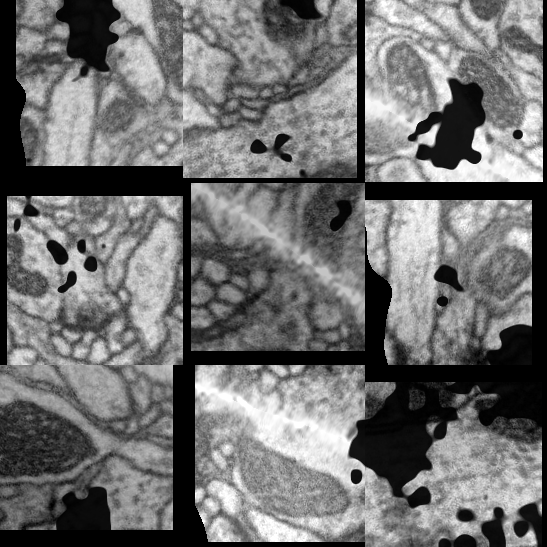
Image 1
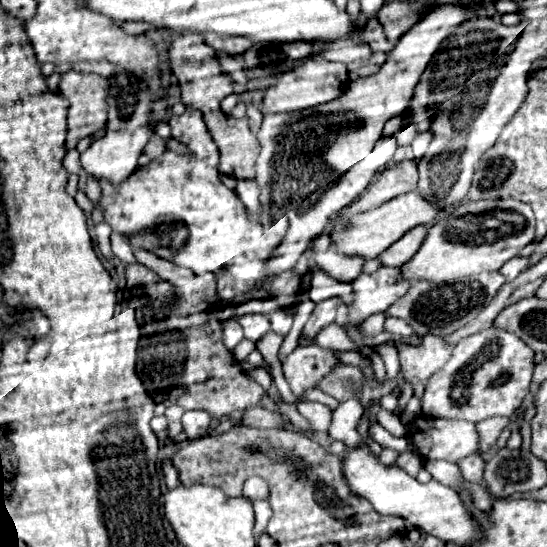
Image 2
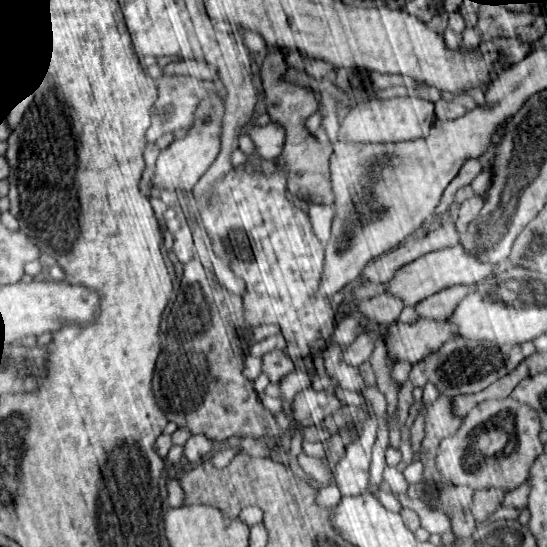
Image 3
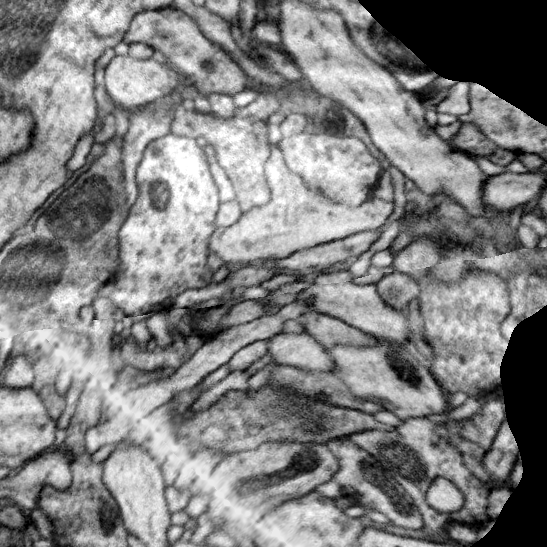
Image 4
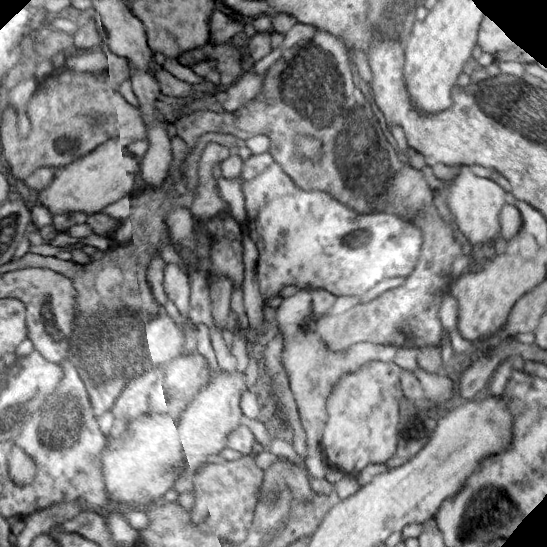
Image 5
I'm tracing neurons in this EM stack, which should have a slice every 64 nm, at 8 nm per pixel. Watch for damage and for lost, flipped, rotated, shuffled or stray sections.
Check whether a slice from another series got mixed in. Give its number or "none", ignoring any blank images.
none

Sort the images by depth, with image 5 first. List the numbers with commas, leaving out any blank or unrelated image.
5, 4, 3, 2, 1

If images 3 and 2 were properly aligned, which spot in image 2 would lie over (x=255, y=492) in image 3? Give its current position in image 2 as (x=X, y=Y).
(x=254, y=460)

